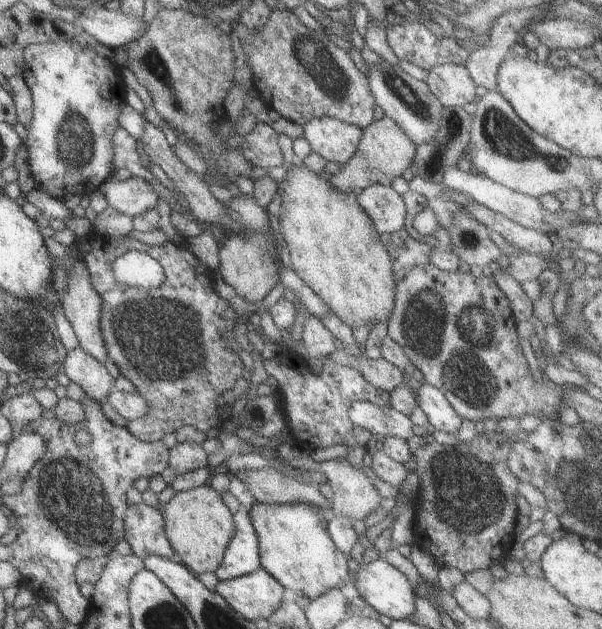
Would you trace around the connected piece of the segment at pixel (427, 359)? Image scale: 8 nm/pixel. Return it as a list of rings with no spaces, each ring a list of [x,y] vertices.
[[[432,264],[413,265],[396,283],[395,296],[393,301],[393,311],[390,312],[387,319],[387,336],[402,346],[406,357],[409,357],[413,367],[418,369],[424,377],[424,384],[435,385],[442,395],[448,400],[450,407],[462,418],[471,421],[483,421],[484,419],[500,420],[504,417],[518,417],[521,419],[524,415],[539,415],[542,419],[555,419],[556,411],[564,407],[561,403],[561,393],[565,390],[565,385],[554,384],[543,377],[542,382],[537,383],[531,377],[520,350],[519,339],[516,337],[515,320],[511,312],[508,298],[497,288],[497,285],[490,278],[472,270],[464,272],[457,267],[454,271],[442,271]]]

